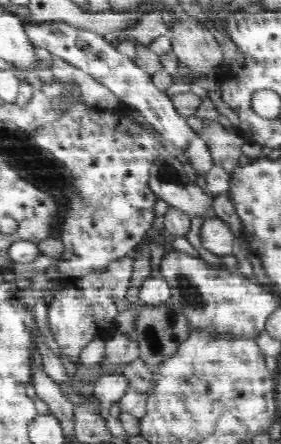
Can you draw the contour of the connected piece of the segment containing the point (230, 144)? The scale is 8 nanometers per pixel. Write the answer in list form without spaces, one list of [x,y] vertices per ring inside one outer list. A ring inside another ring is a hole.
[[[195,115],[186,117],[186,121],[194,132],[207,143],[214,165],[231,174],[231,170],[238,165],[241,158],[241,145],[246,141],[240,132],[223,128],[216,121],[206,124]]]

